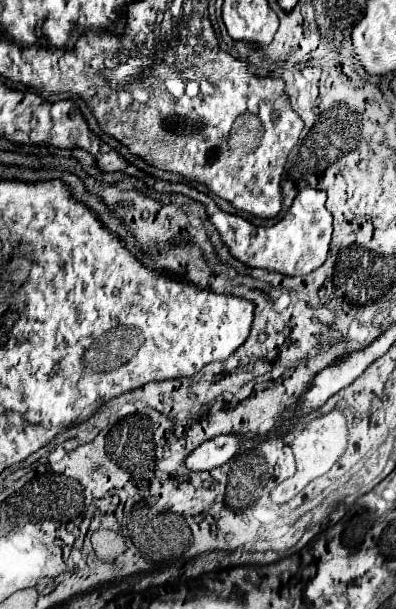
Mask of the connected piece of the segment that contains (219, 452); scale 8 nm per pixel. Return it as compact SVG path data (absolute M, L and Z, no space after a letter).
M221 433L205 443L201 443L189 457L187 457L187 467L191 471L205 471L205 469L215 469L239 451L245 435L241 433Z

